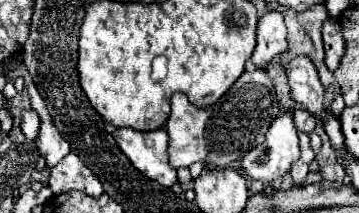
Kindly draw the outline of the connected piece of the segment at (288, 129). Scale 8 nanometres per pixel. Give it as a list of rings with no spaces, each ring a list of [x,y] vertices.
[[[287,111],[279,115],[269,131],[265,133],[265,143],[257,145],[243,159],[243,171],[251,181],[261,181],[273,185],[289,173],[291,165],[301,157],[299,137],[293,125],[293,115]]]

